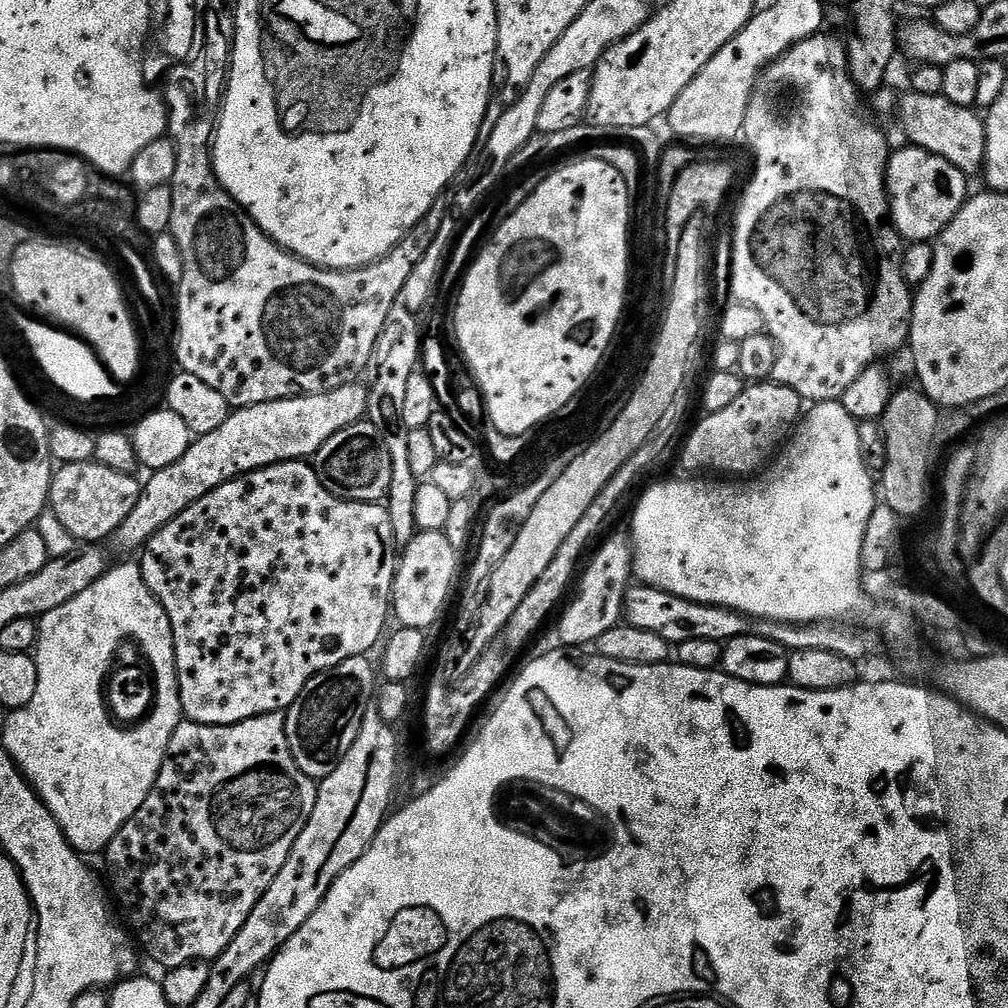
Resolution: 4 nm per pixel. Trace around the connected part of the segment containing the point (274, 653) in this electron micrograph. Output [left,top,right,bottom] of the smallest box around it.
[138,460,394,726]

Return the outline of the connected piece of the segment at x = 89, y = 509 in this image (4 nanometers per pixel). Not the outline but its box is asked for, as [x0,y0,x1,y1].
[48,460,136,542]

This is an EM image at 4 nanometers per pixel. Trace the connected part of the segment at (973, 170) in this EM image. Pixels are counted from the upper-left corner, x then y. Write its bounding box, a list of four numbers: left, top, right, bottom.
[899,90,986,178]

